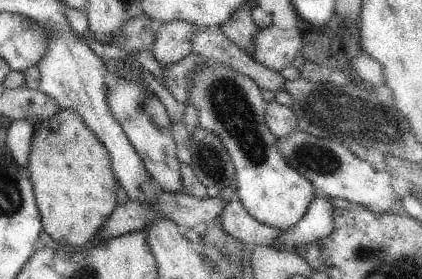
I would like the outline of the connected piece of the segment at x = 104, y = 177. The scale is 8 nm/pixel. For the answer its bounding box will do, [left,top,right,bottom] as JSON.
[27,107,121,246]

